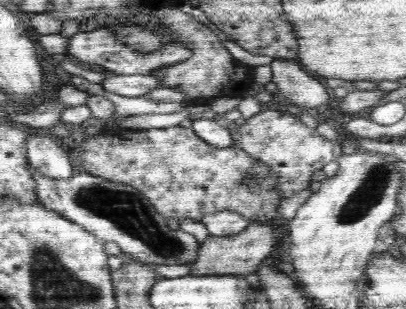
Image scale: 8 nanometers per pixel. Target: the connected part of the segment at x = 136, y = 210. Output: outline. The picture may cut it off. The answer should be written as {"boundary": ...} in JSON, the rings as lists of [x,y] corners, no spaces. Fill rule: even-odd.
{"boundary":[[[29,167],[37,185],[39,204],[83,226],[105,243],[107,241],[117,243],[122,252],[139,258],[141,263],[165,264],[165,266],[186,264],[191,267],[196,259],[201,242],[181,229],[171,230],[167,221],[137,188],[93,176],[87,171],[68,179],[53,179]]]}

